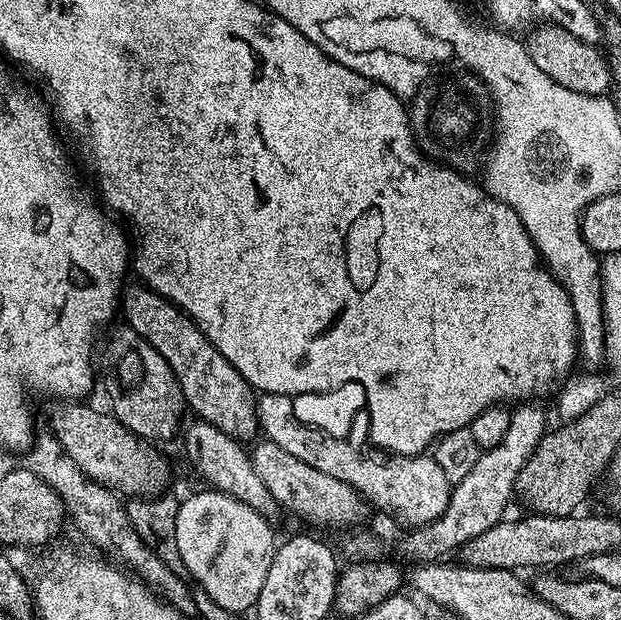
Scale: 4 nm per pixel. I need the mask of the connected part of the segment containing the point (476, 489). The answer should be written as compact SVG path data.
M522 404L511 413L508 432L504 432L504 440L491 450L483 450L478 455L476 465L464 480L453 483L448 500L448 508L432 523L411 529L410 535L402 542L402 550L410 560L437 562L443 556L457 551L468 540L480 536L480 532L488 532L496 523L503 521L506 504L513 495L518 482L518 474L526 461L533 454L536 444L548 433L546 414L534 404Z

